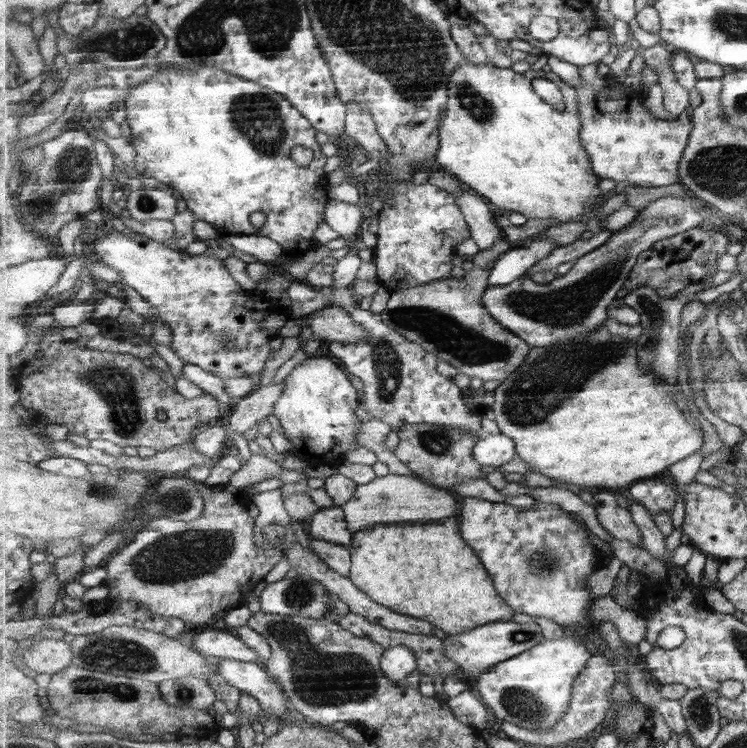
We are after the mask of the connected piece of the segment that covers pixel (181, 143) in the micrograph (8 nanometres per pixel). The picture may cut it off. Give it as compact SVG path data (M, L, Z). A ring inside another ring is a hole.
M203 65L199 69L179 69L179 67L167 66L159 69L155 77L149 77L143 83L131 87L129 97L125 99L123 106L127 112L126 122L131 128L131 142L136 150L135 164L138 173L141 176L157 179L161 183L176 189L186 200L187 209L193 212L195 220L204 220L211 225L213 224L214 228L222 235L235 233L271 237L283 246L282 254L291 258L302 256L307 250L319 245L313 234L315 234L315 230L319 228L321 222L325 223L325 209L330 201L329 194L327 194L329 184L325 174L325 162L327 162L328 156L321 152L321 143L317 140L318 131L316 128L304 113L289 102L287 97L265 87L265 85L247 80L245 77L231 75L231 73L227 73L225 69L221 69L217 65ZM295 146L303 146L313 151L313 158L307 166L299 166L291 158L291 150ZM253 212L263 212L266 215L266 221L259 228L255 228L251 224L251 214Z

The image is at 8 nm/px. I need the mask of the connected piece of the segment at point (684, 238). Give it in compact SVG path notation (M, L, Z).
M706 226L689 228L687 232L681 232L677 236L663 238L639 256L624 288L631 292L639 286L649 285L659 296L675 299L681 290L702 282L709 272L717 270L717 260L719 256L727 254L731 240L726 231L709 229Z

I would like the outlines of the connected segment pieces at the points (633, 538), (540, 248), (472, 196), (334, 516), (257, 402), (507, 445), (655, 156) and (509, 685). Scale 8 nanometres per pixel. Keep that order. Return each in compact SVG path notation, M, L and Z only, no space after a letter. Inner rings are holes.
M611 489L594 490L593 496L595 496L595 511L599 523L602 527L619 540L627 540L633 547L643 548L639 546L640 540L643 542L643 536L639 533L639 528L635 525L630 511L626 508L621 508L619 502L617 502L617 494Z
M535 239L528 247L510 245L489 274L489 285L507 285L523 277L531 266L559 248L551 239Z
M467 187L456 196L456 200L468 221L471 238L480 250L491 248L499 239L504 240L501 228L495 223L495 211L489 200Z
M339 505L319 510L311 520L309 534L310 537L319 537L348 547L351 546L354 535L348 530L344 509Z
M284 382L263 386L249 397L243 398L237 405L232 406L231 416L229 416L230 429L237 434L245 434L247 430L265 421L274 410L284 388Z
M486 434L474 448L474 458L488 470L494 466L503 466L518 456L516 443L506 434Z
M603 75L603 87L581 81L577 85L577 104L581 120L581 144L591 158L593 172L599 179L631 182L639 187L659 188L679 183L679 165L693 130L690 112L673 120L659 119L645 105L648 93L628 88ZM611 92L623 92L621 99L611 99Z
M572 636L545 639L516 658L481 673L476 687L497 718L525 729L547 729L559 723L573 702L573 683L592 659L591 652Z

